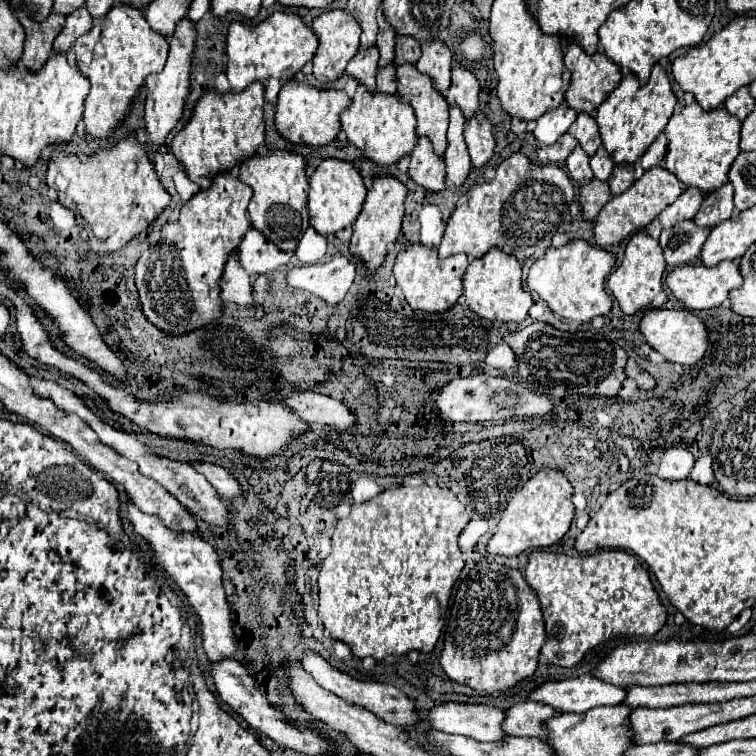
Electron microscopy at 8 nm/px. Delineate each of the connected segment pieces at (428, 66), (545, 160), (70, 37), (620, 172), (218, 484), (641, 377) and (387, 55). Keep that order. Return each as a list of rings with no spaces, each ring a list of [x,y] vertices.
[[[430,40],[430,44],[422,44],[422,58],[418,60],[418,70],[428,74],[434,80],[438,92],[446,92],[450,86],[450,66],[452,52],[444,44],[444,40]]]
[[[566,134],[562,136],[558,142],[550,144],[550,146],[540,146],[538,148],[538,160],[540,164],[558,164],[558,162],[564,162],[568,158],[568,154],[574,150],[578,142],[574,140],[574,136]]]
[[[86,6],[78,8],[78,12],[72,12],[70,16],[66,16],[64,28],[62,28],[60,36],[54,40],[54,50],[56,52],[68,52],[72,48],[74,40],[90,30],[92,22],[94,22],[94,18],[86,10]]]
[[[618,164],[618,166],[614,166],[614,172],[610,174],[608,184],[610,184],[610,190],[612,190],[614,196],[626,192],[634,184],[632,166],[630,164]]]
[[[188,462],[190,466],[198,468],[198,472],[202,472],[206,476],[206,480],[216,488],[218,496],[226,496],[226,498],[242,498],[244,490],[242,484],[234,478],[234,474],[218,464],[212,462]]]
[[[638,368],[638,372],[636,372],[634,380],[638,382],[638,388],[640,388],[640,390],[652,390],[652,388],[656,386],[654,378],[652,378],[646,370],[642,370],[642,368]]]
[[[382,6],[378,10],[378,38],[376,38],[376,46],[380,50],[380,66],[388,64],[394,60],[394,28],[390,28],[390,24],[386,24],[386,18],[384,18],[384,12],[382,12]]]

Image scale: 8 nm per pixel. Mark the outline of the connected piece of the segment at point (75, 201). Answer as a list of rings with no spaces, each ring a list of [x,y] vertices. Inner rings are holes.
[[[134,136],[122,138],[108,150],[94,154],[74,154],[62,150],[62,146],[56,148],[48,164],[46,182],[56,190],[58,200],[76,214],[78,222],[86,226],[92,252],[96,254],[120,250],[170,204],[170,194],[160,182],[152,158]]]

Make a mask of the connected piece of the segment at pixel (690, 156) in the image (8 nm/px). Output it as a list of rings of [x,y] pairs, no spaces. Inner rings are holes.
[[[698,102],[684,106],[684,110],[680,114],[674,114],[664,128],[664,134],[668,138],[668,154],[664,166],[688,186],[696,186],[706,194],[714,192],[728,182],[726,174],[740,154],[740,126],[742,124],[722,106],[716,110],[704,110]]]

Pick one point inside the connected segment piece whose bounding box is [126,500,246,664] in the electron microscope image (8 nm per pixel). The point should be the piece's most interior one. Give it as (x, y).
(194, 566)

